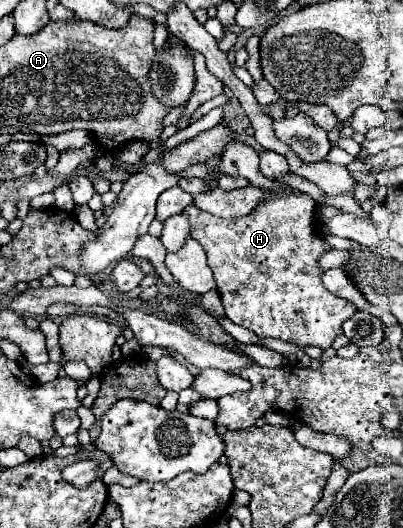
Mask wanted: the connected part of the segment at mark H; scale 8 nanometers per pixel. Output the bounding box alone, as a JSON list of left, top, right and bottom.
[184,196,356,350]

